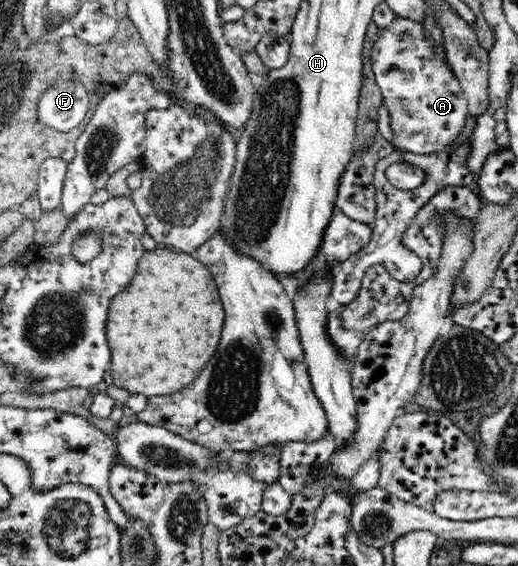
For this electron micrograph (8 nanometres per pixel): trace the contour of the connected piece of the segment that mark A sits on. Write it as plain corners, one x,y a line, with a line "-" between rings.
395,17
388,27
380,29
370,55
379,91
389,111
392,144
396,149
418,156
443,154
463,131
469,113
461,84
452,73
449,64
445,64
441,59
433,59
432,48
428,46
425,44
425,34
418,19

